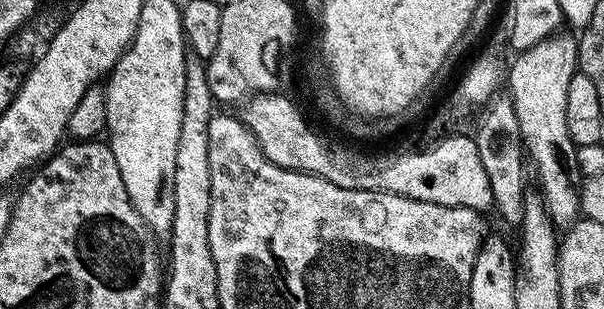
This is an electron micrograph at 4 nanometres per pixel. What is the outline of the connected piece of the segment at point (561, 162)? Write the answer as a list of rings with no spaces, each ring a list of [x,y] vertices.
[[[558,32],[552,34],[547,40],[535,44],[530,50],[522,50],[516,55],[517,59],[507,66],[507,93],[513,101],[515,116],[519,116],[521,140],[525,145],[528,161],[537,169],[537,178],[541,181],[539,193],[545,200],[545,207],[554,227],[569,226],[579,218],[579,186],[569,175],[577,165],[577,151],[569,135],[567,126],[568,89],[572,77],[577,74],[577,38],[574,35]]]

